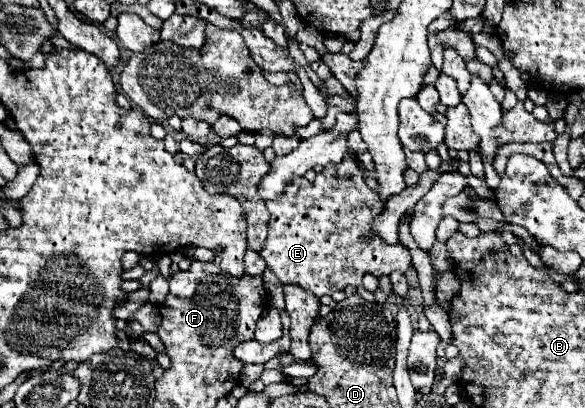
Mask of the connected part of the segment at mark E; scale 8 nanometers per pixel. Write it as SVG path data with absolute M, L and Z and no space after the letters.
M354 157L326 167L314 183L304 177L292 179L278 199L266 201L266 209L270 213L268 239L260 257L282 283L302 285L318 299L348 285L362 285L366 273L382 277L392 271L406 273L410 267L410 253L402 243L388 245L380 237L362 239L362 233L370 233L370 223L384 211L384 203L366 185Z

